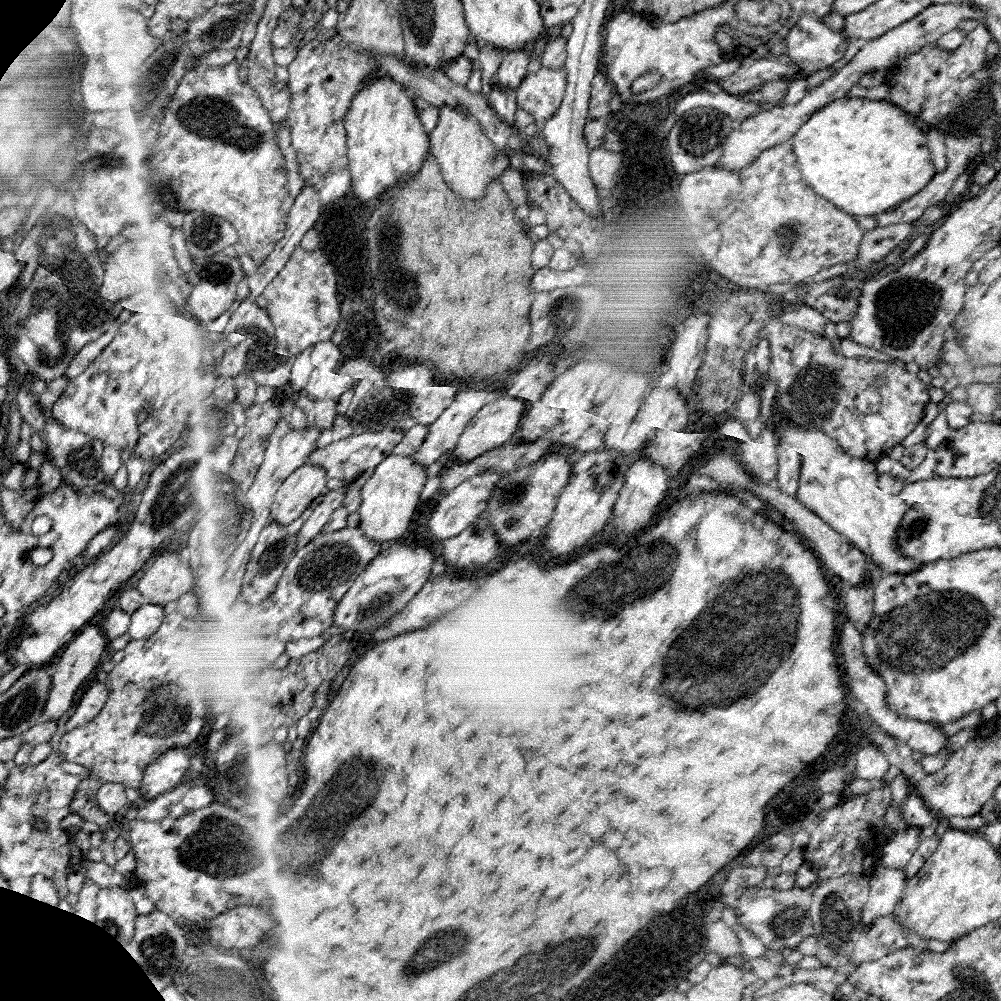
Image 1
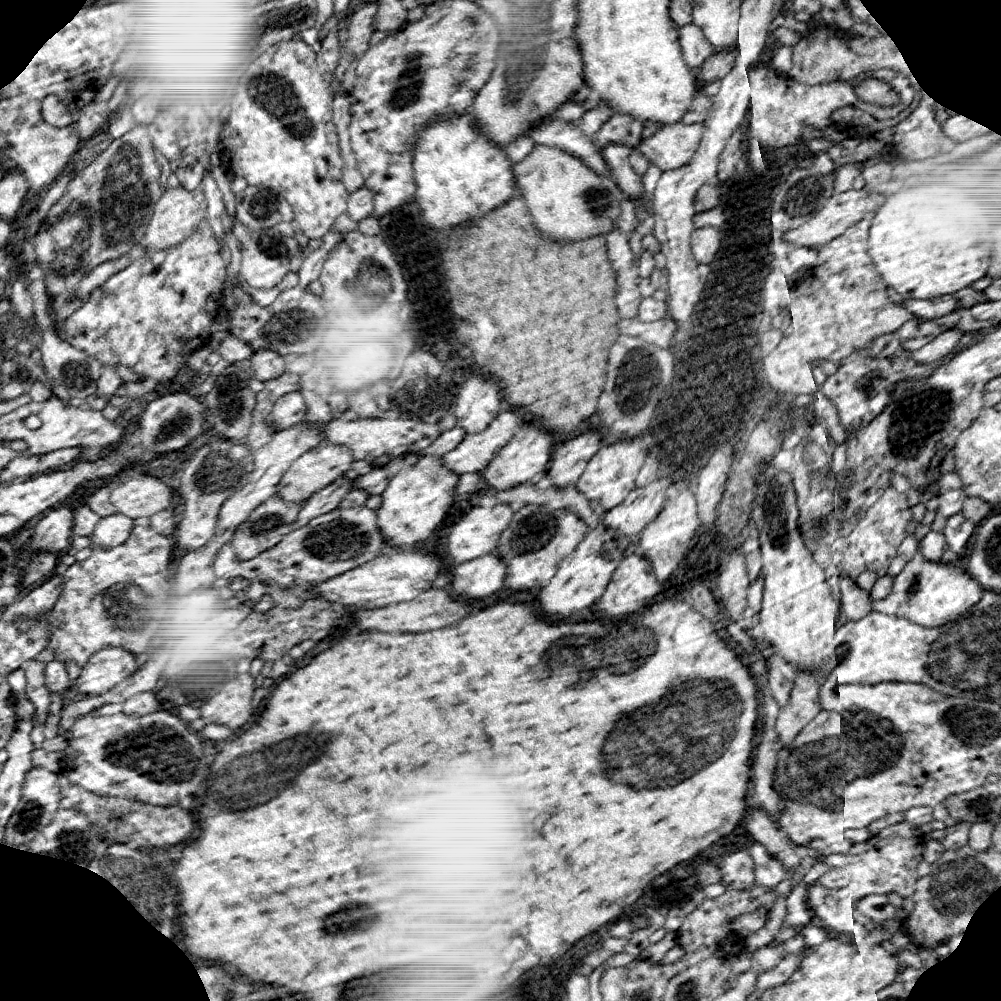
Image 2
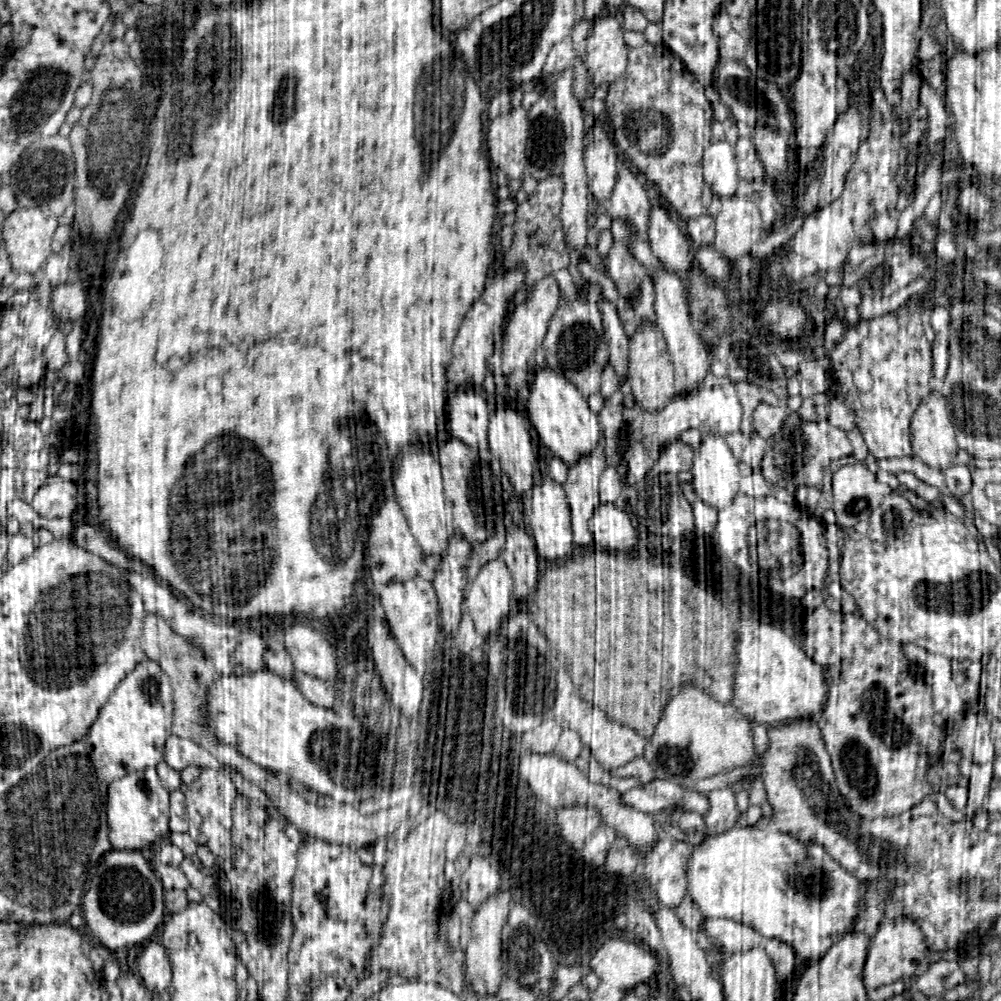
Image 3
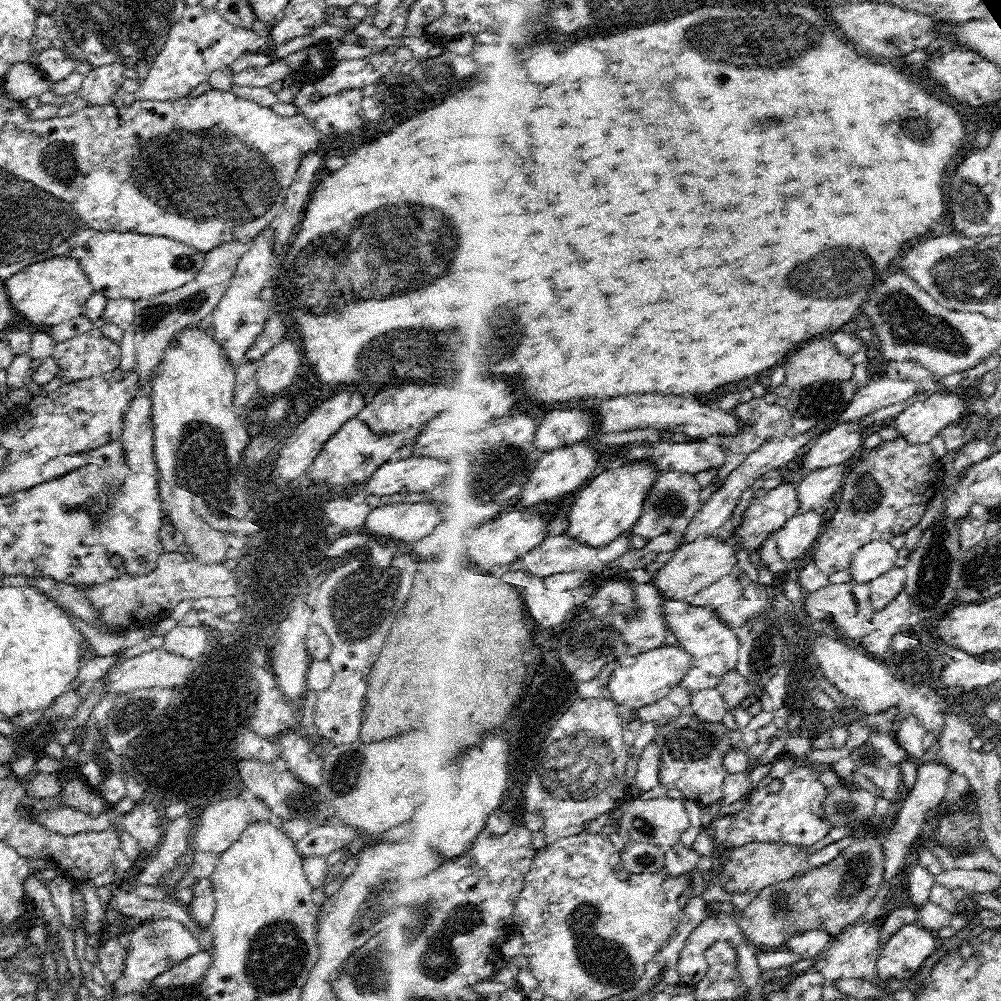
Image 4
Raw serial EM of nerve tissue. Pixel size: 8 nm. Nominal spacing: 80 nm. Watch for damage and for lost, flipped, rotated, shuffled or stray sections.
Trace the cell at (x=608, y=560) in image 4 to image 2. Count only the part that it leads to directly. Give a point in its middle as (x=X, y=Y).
(x=476, y=451)

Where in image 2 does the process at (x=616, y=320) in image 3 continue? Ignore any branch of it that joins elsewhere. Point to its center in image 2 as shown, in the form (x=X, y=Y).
(x=323, y=502)

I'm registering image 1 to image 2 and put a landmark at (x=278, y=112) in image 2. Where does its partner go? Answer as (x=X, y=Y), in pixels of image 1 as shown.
(x=213, y=136)

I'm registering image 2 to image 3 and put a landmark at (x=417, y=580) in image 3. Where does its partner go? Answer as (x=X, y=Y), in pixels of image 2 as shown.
(x=636, y=559)

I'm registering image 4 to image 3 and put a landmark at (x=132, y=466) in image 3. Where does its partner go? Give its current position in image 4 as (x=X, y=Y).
(x=393, y=160)

